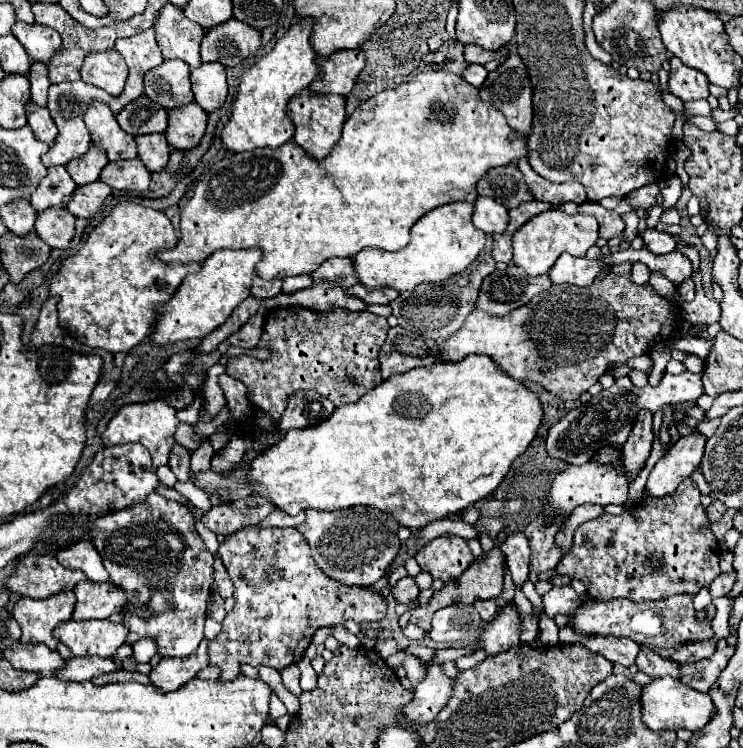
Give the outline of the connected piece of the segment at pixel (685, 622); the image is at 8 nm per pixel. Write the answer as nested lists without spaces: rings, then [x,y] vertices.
[[[676,595],[664,601],[646,601],[646,603],[632,603],[632,601],[596,601],[588,599],[580,605],[570,619],[570,627],[580,635],[614,635],[614,637],[628,637],[638,645],[648,647],[680,647],[688,641],[706,641],[714,637],[710,621],[714,619],[714,605],[708,605],[708,617],[704,621],[694,619],[692,597]]]

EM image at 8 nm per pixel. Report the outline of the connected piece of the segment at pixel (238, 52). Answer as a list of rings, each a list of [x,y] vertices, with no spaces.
[[[228,19],[206,31],[200,47],[204,63],[218,61],[224,67],[234,67],[260,47],[260,31],[244,25],[238,19]]]

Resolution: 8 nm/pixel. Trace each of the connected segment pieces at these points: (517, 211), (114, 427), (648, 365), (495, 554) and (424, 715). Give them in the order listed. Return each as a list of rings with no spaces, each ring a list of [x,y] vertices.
[[[528,201],[528,203],[520,203],[518,207],[512,207],[510,211],[508,211],[508,227],[506,227],[506,231],[502,233],[502,235],[494,235],[494,243],[512,243],[512,235],[526,223],[526,221],[530,221],[532,217],[536,217],[538,213],[542,213],[542,211],[548,211],[550,209],[550,205],[542,205],[542,203],[538,203],[538,201]]]
[[[150,401],[150,403],[130,403],[120,407],[120,411],[110,419],[108,429],[102,433],[102,443],[104,447],[114,447],[114,445],[124,445],[124,443],[142,443],[150,455],[154,469],[160,465],[168,465],[168,455],[174,445],[174,433],[178,427],[178,417],[176,409],[166,405],[164,401]]]
[[[638,355],[638,357],[632,357],[632,359],[628,359],[628,363],[626,363],[630,369],[640,369],[640,371],[652,371],[652,359],[650,359],[650,355]]]
[[[494,547],[494,549],[488,553],[486,561],[482,561],[482,563],[472,563],[460,577],[448,581],[448,583],[444,585],[444,589],[434,591],[434,595],[432,595],[432,599],[430,599],[430,603],[428,603],[426,607],[412,609],[412,611],[410,611],[410,623],[414,623],[414,625],[418,625],[420,629],[428,631],[428,629],[430,629],[430,619],[432,619],[432,615],[434,615],[438,609],[446,607],[446,605],[454,605],[454,603],[472,605],[472,603],[478,601],[478,599],[494,599],[494,597],[502,591],[502,575],[504,575],[504,571],[502,571],[502,551],[500,551],[498,547]]]
[[[438,665],[428,667],[426,679],[414,689],[414,699],[402,707],[402,717],[412,725],[430,723],[452,695],[452,679]]]

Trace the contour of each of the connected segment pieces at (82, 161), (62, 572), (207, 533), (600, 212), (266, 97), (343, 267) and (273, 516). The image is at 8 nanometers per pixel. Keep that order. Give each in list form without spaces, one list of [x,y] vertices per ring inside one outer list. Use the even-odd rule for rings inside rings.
[[[90,145],[90,149],[82,157],[70,161],[66,169],[70,177],[76,181],[76,185],[88,185],[98,181],[100,171],[106,167],[106,163],[108,163],[108,157],[104,149],[100,149],[98,145]]]
[[[52,553],[46,555],[26,555],[14,575],[4,579],[8,591],[26,595],[32,599],[42,599],[52,593],[72,591],[76,583],[84,581],[84,573],[76,569],[62,567]]]
[[[200,521],[195,522],[195,527],[198,531],[198,534],[202,537],[206,548],[210,551],[210,553],[216,554],[219,548],[219,542],[217,540],[216,534],[205,527]]]
[[[588,201],[588,203],[580,205],[578,211],[586,213],[586,215],[592,215],[598,221],[598,225],[600,225],[600,237],[604,237],[604,239],[618,237],[624,231],[624,221],[620,219],[620,215],[616,211],[604,209],[600,203]]]
[[[310,17],[294,23],[288,33],[278,39],[274,49],[242,75],[232,115],[220,135],[222,145],[230,153],[246,153],[258,147],[276,149],[284,145],[284,141],[292,139],[292,121],[288,121],[286,117],[288,101],[308,89],[318,73],[318,67],[314,63],[316,53],[310,45],[312,27],[314,21]]]
[[[328,259],[324,261],[324,265],[320,265],[314,273],[312,273],[314,283],[322,283],[322,281],[336,281],[340,283],[344,289],[356,285],[356,275],[352,273],[352,259]]]
[[[272,511],[268,517],[264,517],[258,523],[258,527],[296,527],[296,525],[300,525],[300,521],[304,521],[304,513],[292,517],[292,515],[286,515],[286,513]]]

